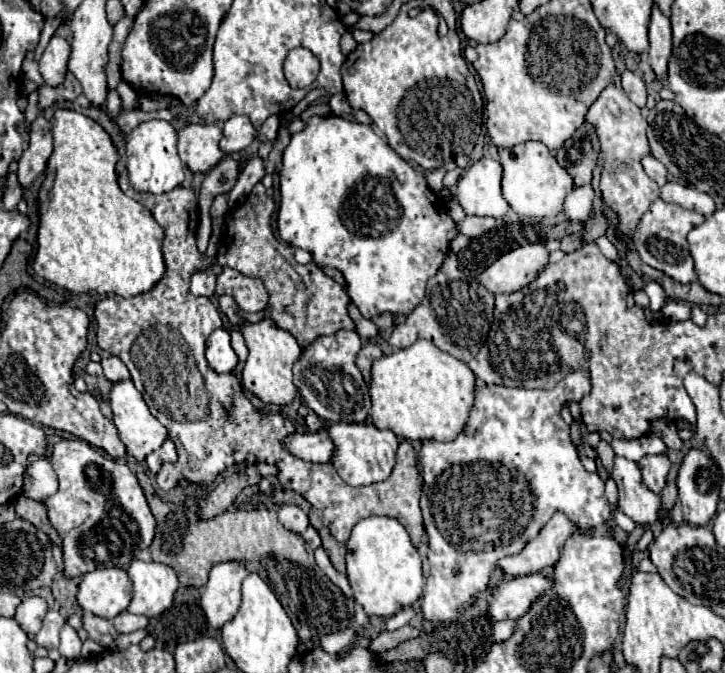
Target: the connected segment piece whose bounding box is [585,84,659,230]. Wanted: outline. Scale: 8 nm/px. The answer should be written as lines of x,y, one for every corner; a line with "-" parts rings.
609,84
601,96
591,104
587,110
585,120
595,128
599,142
601,142
601,196
603,204
611,206
613,212
619,216
619,226
623,230
633,230
635,224
627,224
621,220
629,220
627,216
635,216
639,210
639,220
641,216
649,210
649,206
659,198
659,186
655,180
651,180
643,166
641,158
649,156
649,140
647,140
647,122
643,120
639,108
625,96
621,88
615,88

